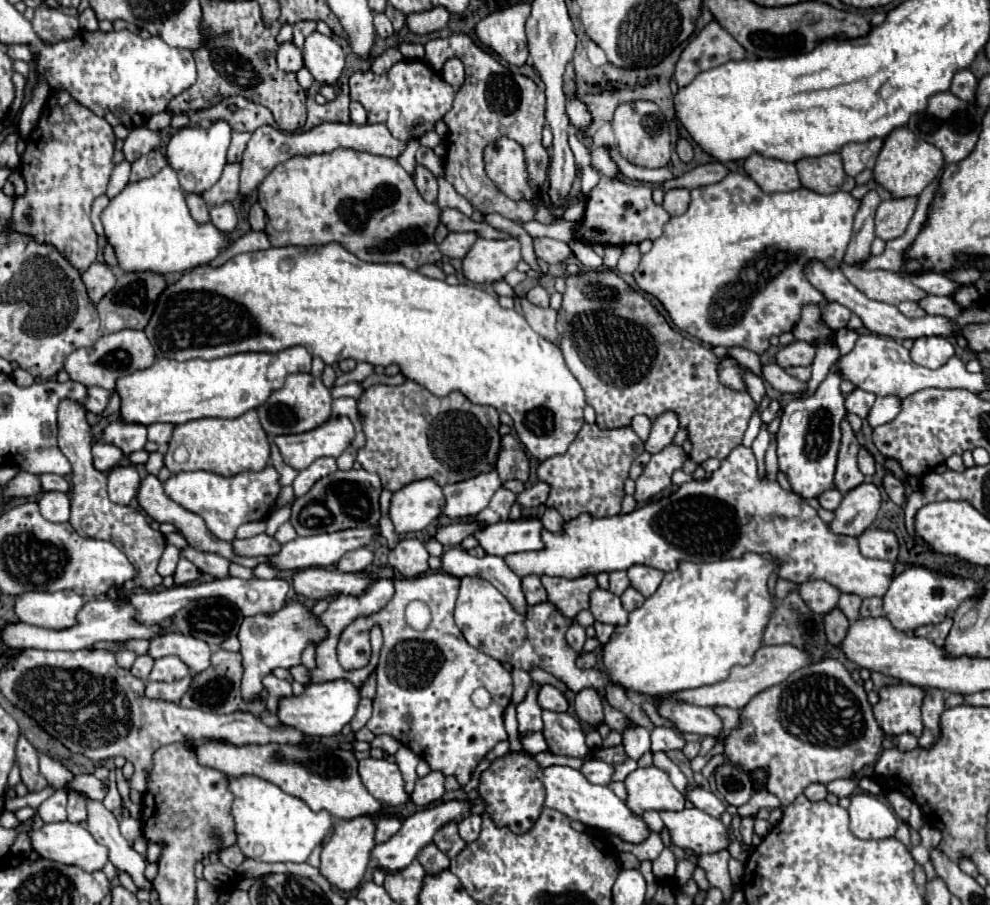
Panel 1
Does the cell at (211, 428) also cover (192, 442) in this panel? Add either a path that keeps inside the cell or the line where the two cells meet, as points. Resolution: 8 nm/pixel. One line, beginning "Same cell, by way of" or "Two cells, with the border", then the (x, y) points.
Same cell, by way of (200, 428)

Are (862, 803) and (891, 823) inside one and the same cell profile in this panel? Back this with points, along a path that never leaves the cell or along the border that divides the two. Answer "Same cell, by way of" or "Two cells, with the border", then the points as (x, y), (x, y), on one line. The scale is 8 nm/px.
Same cell, by way of (877, 812)

